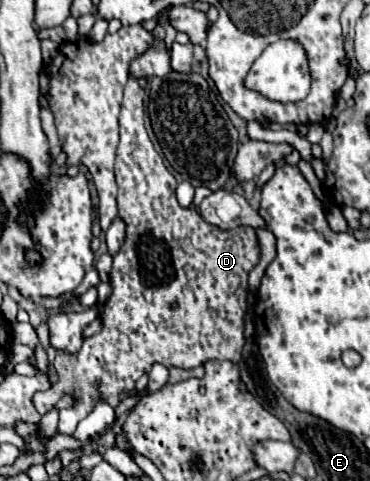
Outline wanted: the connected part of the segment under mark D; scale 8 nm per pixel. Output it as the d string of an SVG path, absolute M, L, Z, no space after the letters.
M131 79L125 85L125 99L121 105L121 141L115 159L115 177L119 185L117 205L119 217L127 225L125 243L113 257L113 269L109 273L111 295L103 307L103 329L85 339L77 353L57 351L53 367L59 381L51 393L35 393L35 407L39 413L53 409L61 393L75 393L79 389L79 405L59 411L59 433L73 435L77 423L85 419L99 401L109 403L113 409L125 395L135 393L135 383L143 373L149 373L153 363L175 365L181 369L193 369L209 359L241 361L243 349L243 317L247 311L247 275L259 261L259 243L255 229L237 227L221 231L209 225L193 207L181 207L175 199L175 177L167 171L163 159L157 155L147 131L145 131L146 94L141 85Z

